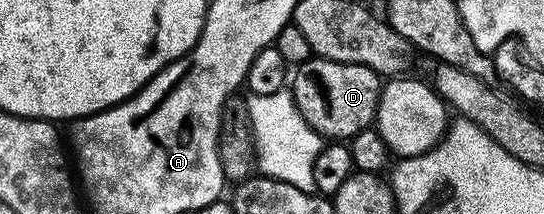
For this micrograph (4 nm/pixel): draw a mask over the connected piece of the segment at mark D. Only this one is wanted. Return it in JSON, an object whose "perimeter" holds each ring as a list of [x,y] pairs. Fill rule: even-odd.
{"perimeter":[[[310,57],[294,71],[289,89],[301,116],[327,140],[349,140],[376,121],[380,94],[384,88],[381,76],[361,64],[334,62],[328,58]]]}

